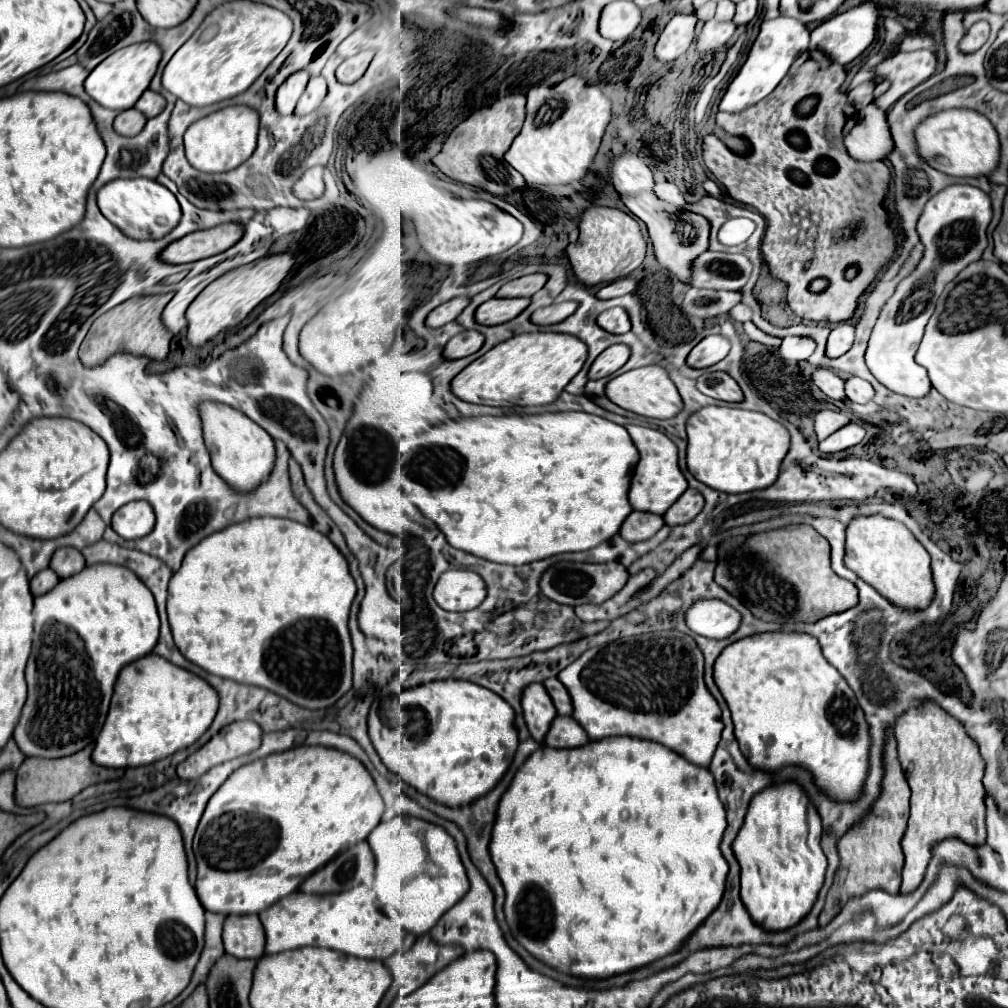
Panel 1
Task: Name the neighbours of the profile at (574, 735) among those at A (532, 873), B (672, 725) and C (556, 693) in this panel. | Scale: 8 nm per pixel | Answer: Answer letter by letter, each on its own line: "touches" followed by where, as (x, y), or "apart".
A: touches (567, 748)
B: touches (581, 726)
C: touches (564, 716)

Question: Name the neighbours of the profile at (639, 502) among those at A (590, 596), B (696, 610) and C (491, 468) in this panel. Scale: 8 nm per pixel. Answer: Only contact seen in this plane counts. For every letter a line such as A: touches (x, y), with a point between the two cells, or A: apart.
A: apart
B: apart
C: touches (635, 467)

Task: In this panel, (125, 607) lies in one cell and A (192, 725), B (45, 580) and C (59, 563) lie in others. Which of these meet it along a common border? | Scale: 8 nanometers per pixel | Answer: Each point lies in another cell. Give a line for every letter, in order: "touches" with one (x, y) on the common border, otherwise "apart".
A: touches (123, 669)
B: touches (48, 590)
C: touches (74, 574)

